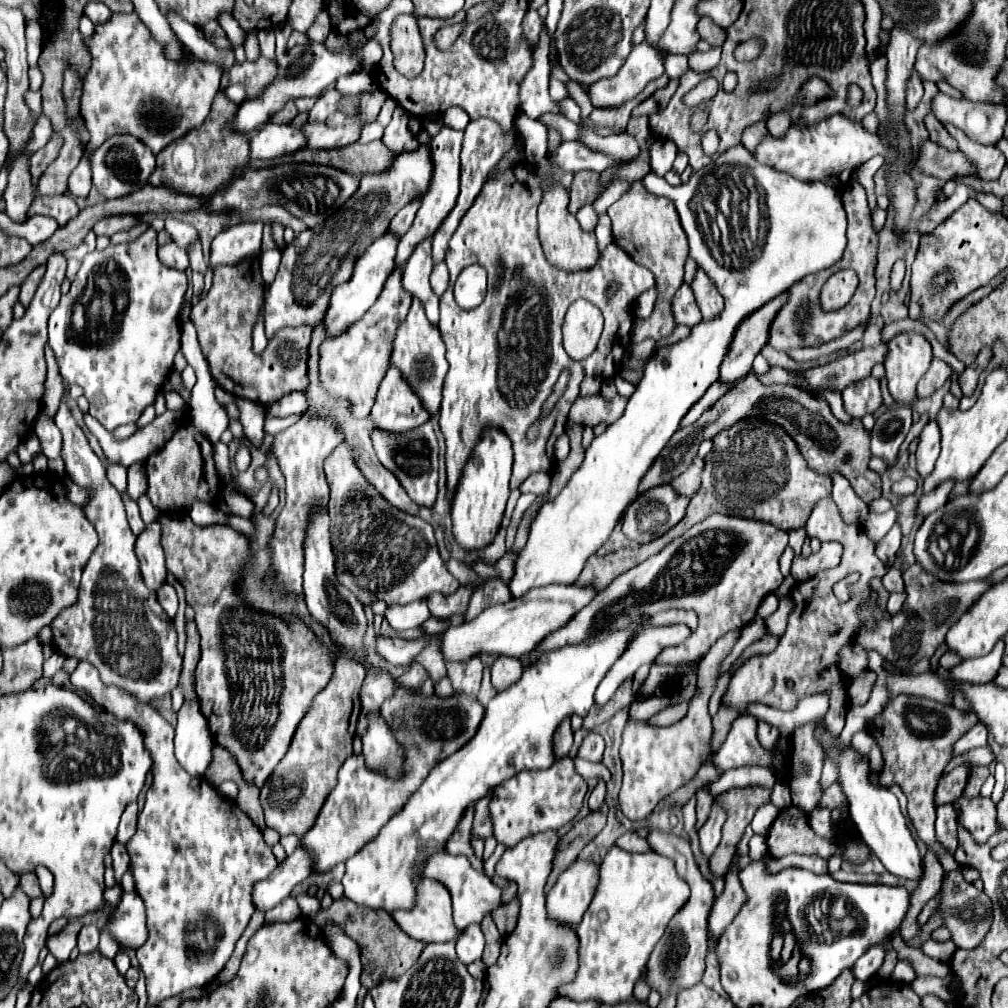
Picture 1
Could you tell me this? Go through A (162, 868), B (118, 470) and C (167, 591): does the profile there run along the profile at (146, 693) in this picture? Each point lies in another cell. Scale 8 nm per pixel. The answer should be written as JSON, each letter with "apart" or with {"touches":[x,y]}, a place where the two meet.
{"A":{"touches":[113,685]},"B":{"touches":[111,482]},"C":{"touches":[162,606]}}

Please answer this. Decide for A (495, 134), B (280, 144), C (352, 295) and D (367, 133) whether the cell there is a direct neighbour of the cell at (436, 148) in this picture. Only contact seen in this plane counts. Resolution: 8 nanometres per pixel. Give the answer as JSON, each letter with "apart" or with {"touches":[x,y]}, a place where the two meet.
{"A":{"touches":[458,186]},"B":"apart","C":{"touches":[395,253]},"D":"apart"}

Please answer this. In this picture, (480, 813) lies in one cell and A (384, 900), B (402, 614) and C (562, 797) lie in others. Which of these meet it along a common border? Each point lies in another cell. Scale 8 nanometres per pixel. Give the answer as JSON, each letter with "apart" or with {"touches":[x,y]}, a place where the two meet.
{"A":{"touches":[481,798]},"B":"apart","C":{"touches":[490,814]}}

